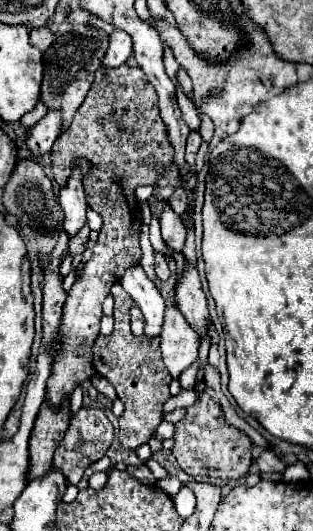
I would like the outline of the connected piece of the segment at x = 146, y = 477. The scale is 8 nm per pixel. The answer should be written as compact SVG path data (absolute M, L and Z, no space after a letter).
M133 468L133 470L126 470L126 472L129 472L133 477L145 484L154 485L156 482L148 468Z

